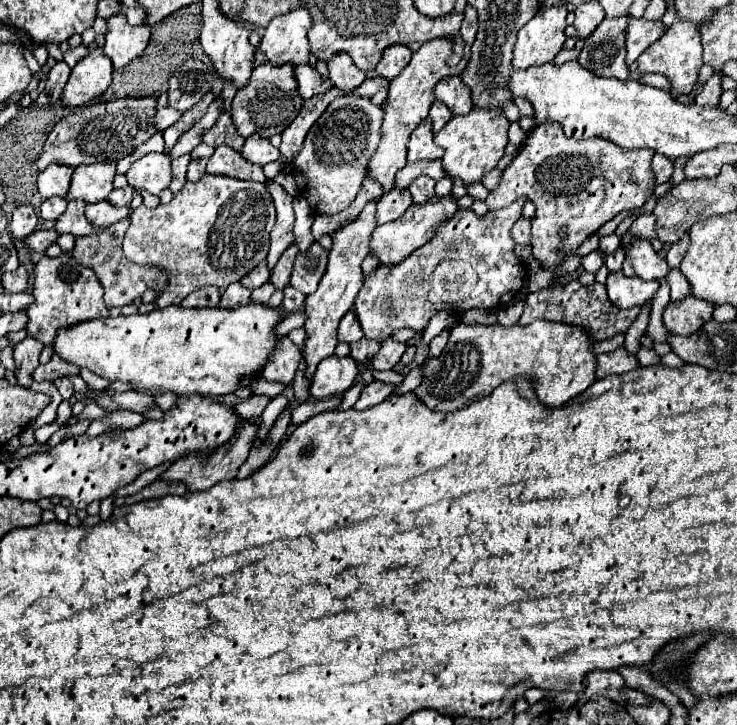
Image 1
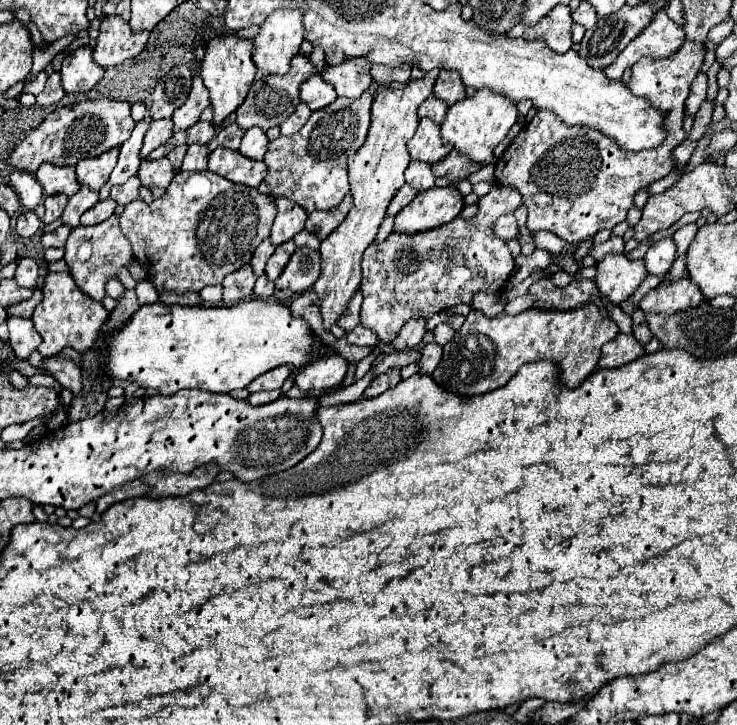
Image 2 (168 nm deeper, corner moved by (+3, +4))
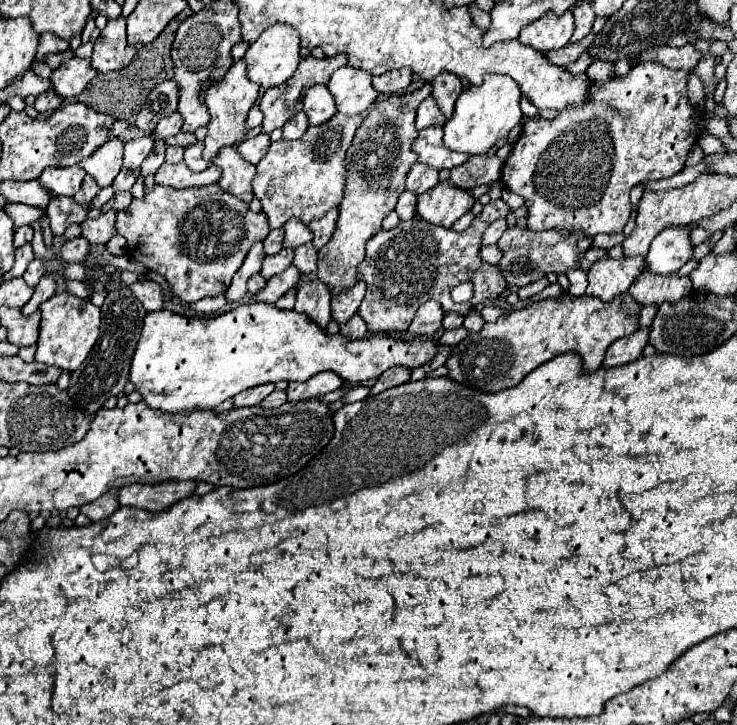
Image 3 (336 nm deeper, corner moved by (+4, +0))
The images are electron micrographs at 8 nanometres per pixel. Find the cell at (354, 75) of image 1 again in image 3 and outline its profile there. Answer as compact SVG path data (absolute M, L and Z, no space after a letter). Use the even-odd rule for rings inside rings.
M351 66L339 68L327 86L341 114L363 114L379 96L371 86L371 74Z

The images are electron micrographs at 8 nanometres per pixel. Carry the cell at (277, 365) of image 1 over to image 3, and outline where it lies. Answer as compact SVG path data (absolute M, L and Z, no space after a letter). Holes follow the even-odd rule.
M261 384L257 388L249 388L241 394L237 394L233 398L233 406L235 408L243 408L243 406L259 406L263 402L265 396L269 396L275 390L275 384Z

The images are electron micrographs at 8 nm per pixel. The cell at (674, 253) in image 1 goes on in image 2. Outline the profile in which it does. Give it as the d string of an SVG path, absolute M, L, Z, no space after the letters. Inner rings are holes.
M686 224L686 226L682 226L680 230L676 230L676 232L674 232L672 240L674 240L676 248L678 248L678 256L686 254L686 250L688 250L688 244L692 242L692 238L694 238L696 230L698 230L698 226L696 226L696 224Z

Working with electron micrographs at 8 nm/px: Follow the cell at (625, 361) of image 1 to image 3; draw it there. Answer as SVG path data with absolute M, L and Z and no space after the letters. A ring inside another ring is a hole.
M639 328L631 336L615 340L607 348L603 366L621 366L621 364L629 364L629 362L637 360L641 356L647 340L649 340L649 328Z

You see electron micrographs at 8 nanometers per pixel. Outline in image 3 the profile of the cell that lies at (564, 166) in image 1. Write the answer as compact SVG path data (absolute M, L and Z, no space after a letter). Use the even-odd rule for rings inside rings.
M641 62L623 78L613 76L607 82L591 82L589 98L581 108L571 106L555 120L529 118L523 124L523 132L501 172L501 182L505 188L519 194L529 208L529 230L581 230L587 236L621 232L631 210L631 188L645 180L663 180L681 172L691 146L701 136L703 112L687 98L687 78L689 72L685 70L671 70L659 62ZM583 142L591 142L587 146L593 148L591 158L581 166L579 154L587 150L581 148L585 146Z

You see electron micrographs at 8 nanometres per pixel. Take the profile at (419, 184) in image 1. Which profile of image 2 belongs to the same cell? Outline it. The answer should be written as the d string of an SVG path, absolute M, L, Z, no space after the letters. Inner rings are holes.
M412 160L410 166L406 168L406 184L412 186L416 192L424 192L424 190L432 188L434 180L436 180L436 176L432 174L430 164Z

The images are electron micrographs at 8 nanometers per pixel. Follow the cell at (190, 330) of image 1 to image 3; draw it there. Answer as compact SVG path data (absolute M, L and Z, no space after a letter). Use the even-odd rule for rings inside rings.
M241 304L227 314L213 318L185 318L171 314L169 310L159 310L147 314L145 318L143 336L131 362L129 380L151 408L163 412L179 412L191 408L213 410L217 404L247 388L279 380L305 382L325 370L339 374L345 382L365 382L369 378L379 378L381 372L395 366L415 370L437 354L437 344L439 340L435 338L395 340L387 334L373 334L361 340L349 340L341 334L329 336L327 330L321 330L321 326L317 326L309 316L295 310L279 310L273 304Z

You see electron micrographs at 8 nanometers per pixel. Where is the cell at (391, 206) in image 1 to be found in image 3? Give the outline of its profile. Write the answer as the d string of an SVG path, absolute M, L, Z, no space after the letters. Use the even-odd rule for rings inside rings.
M403 192L399 196L399 202L395 206L395 212L399 214L401 220L411 220L415 216L415 206L417 206L417 196L413 196L411 192Z

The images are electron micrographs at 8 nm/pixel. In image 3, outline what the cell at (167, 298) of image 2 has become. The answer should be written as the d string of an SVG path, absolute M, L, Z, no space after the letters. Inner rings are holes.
M143 280L143 282L131 284L129 288L141 300L141 304L145 306L147 312L155 312L155 310L163 308L163 294L161 294L161 286L157 282Z

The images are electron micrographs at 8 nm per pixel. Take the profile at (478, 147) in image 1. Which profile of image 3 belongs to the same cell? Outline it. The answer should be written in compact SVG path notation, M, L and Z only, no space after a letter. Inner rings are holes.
M503 74L485 76L481 86L469 86L461 92L455 104L455 112L451 120L443 126L445 130L445 146L455 152L465 154L485 154L489 148L495 146L499 138L507 138L511 128L521 122L521 108L519 108L519 86L513 78Z

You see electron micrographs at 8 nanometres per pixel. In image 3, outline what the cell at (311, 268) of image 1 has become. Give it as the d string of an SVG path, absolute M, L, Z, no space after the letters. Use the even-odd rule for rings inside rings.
M289 266L285 272L273 276L267 280L267 286L251 296L251 302L267 302L267 304L275 304L287 290L291 290L293 286L299 286L301 280L301 272L295 266Z

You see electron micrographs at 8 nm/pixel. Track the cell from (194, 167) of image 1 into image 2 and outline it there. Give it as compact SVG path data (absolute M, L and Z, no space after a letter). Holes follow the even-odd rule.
M190 144L188 152L184 156L182 170L200 172L200 170L206 170L206 164L208 164L208 150L206 150L206 146L202 146L202 144Z

